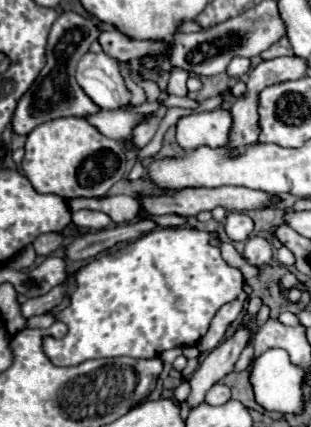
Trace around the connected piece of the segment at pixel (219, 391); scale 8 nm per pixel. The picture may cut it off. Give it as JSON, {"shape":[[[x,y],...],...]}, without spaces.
{"shape":[[[214,384],[208,394],[206,394],[206,402],[212,404],[212,406],[220,406],[220,404],[226,404],[230,400],[230,388],[224,386],[224,384]]]}

